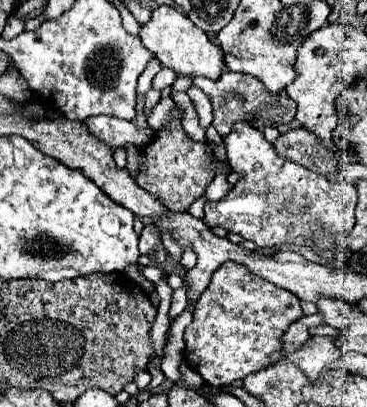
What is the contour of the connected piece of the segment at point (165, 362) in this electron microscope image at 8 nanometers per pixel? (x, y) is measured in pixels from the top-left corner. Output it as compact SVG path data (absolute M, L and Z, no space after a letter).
M188 307L180 317L176 317L176 319L172 321L166 355L164 355L164 359L162 359L162 371L164 371L164 375L166 375L174 385L180 385L180 387L188 387L188 385L182 381L182 373L178 371L176 365L184 359L184 329L192 323L192 311L194 311L194 307Z

